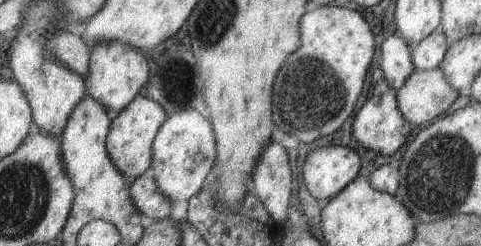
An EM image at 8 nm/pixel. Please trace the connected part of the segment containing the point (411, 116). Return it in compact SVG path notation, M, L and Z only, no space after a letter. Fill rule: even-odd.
M439 67L427 70L415 69L395 90L397 106L403 118L415 130L444 113L461 93L454 89Z

